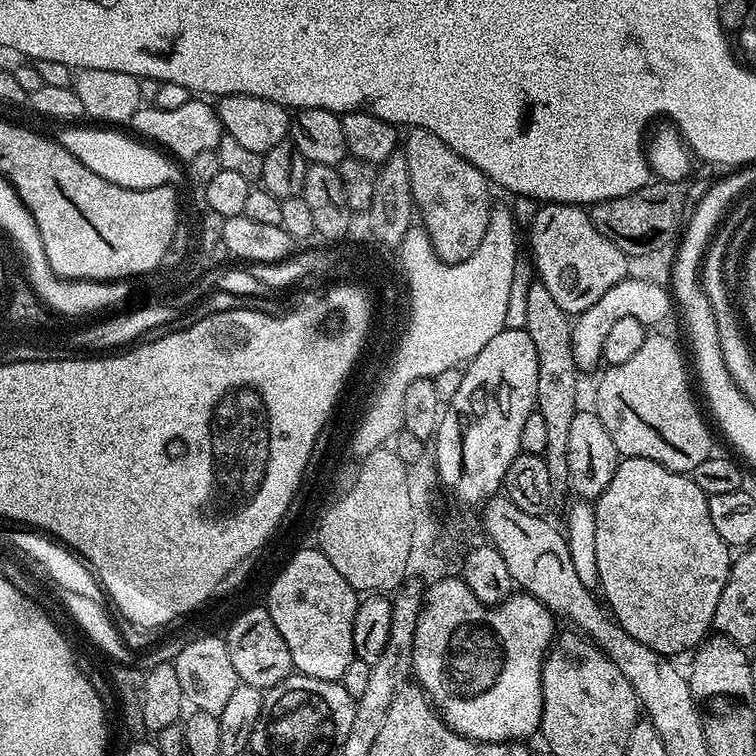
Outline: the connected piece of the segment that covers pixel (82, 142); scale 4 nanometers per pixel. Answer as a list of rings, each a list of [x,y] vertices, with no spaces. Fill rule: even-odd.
[[[68,126],[68,128],[57,134],[57,143],[61,145],[68,153],[73,154],[76,159],[86,166],[87,169],[92,170],[98,177],[106,178],[107,181],[114,182],[115,185],[122,186],[126,189],[154,189],[169,187],[170,185],[179,185],[179,180],[182,172],[175,168],[177,165],[159,149],[151,145],[142,143],[141,141],[134,142],[128,137],[118,133],[121,131],[112,128],[99,128],[96,126],[88,126],[92,128],[76,128],[80,126]]]

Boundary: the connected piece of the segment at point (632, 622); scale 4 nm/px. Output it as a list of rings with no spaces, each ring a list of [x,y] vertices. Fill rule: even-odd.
[[[630,456],[621,459],[617,463],[616,473],[610,482],[610,486],[606,486],[606,490],[600,496],[600,499],[595,501],[594,507],[597,532],[597,564],[598,574],[600,575],[598,588],[600,592],[604,591],[605,597],[603,596],[603,599],[606,604],[606,599],[608,599],[609,605],[607,604],[607,607],[610,609],[616,623],[619,624],[622,630],[626,630],[626,634],[630,634],[638,642],[650,646],[661,656],[672,658],[675,657],[675,652],[680,652],[683,648],[695,649],[709,635],[714,610],[722,598],[722,590],[728,582],[728,574],[732,571],[733,562],[733,557],[728,556],[730,546],[720,537],[715,523],[712,521],[709,497],[693,482],[691,475],[672,472],[669,468],[664,468],[653,460]]]

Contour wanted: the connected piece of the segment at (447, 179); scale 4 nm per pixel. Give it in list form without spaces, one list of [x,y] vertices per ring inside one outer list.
[[[413,128],[407,134],[409,135],[408,141],[405,144],[403,141],[402,154],[408,163],[412,202],[418,209],[419,223],[428,233],[428,240],[432,243],[433,252],[445,264],[462,262],[466,258],[470,258],[470,254],[474,254],[474,250],[478,250],[478,246],[482,246],[482,242],[486,238],[486,226],[490,222],[490,214],[494,207],[490,181],[482,174],[482,170],[478,170],[458,154],[454,154],[454,150],[450,150],[450,146],[446,146],[437,136],[430,134],[424,128]]]

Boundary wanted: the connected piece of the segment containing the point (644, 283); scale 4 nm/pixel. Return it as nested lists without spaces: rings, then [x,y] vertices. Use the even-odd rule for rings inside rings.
[[[626,278],[618,282],[618,286],[610,286],[594,306],[590,306],[585,312],[579,313],[575,317],[572,325],[572,349],[574,350],[574,362],[577,369],[592,368],[597,363],[601,363],[604,354],[604,343],[608,341],[610,326],[618,322],[618,318],[638,318],[645,326],[660,324],[668,316],[668,298],[670,300],[669,289],[663,288],[660,284],[655,284],[652,280],[632,280]]]

